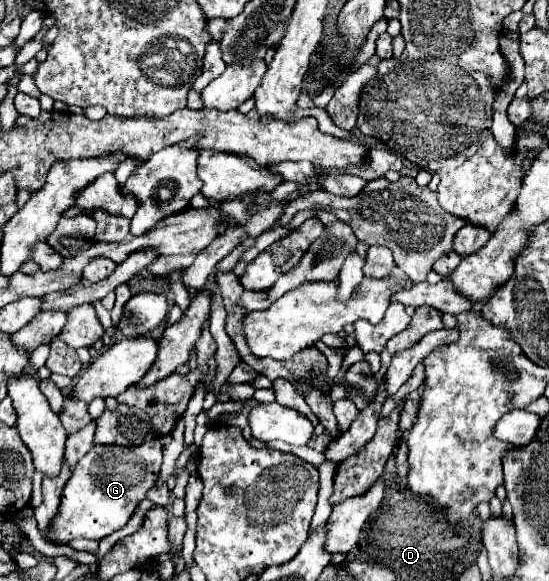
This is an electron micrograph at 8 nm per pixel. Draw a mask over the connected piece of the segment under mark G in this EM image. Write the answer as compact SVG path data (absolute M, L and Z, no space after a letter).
M158 439L128 449L120 445L94 445L72 469L72 477L66 481L60 495L58 515L48 525L46 539L54 545L68 545L68 541L80 537L100 541L122 529L158 479L160 465L162 443Z

